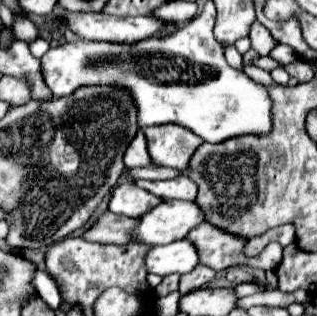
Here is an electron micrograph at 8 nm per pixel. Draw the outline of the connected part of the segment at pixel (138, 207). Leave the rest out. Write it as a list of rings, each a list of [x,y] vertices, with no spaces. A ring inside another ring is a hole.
[[[123,183],[113,189],[109,199],[109,211],[137,219],[157,203],[159,203],[159,197],[135,187],[135,183]]]

